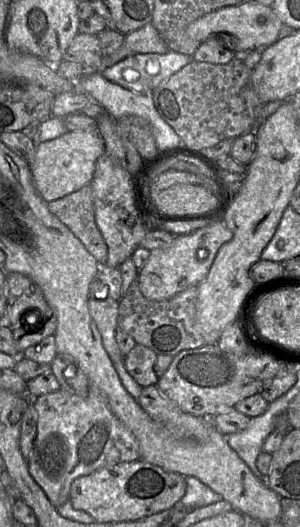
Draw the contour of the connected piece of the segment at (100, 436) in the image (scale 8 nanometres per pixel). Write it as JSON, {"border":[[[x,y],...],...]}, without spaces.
{"border":[[[92,385],[87,397],[60,388],[32,398],[32,405],[37,412],[37,433],[27,459],[28,469],[55,508],[69,501],[75,479],[101,468],[140,459],[136,437],[113,414],[105,396]]]}

